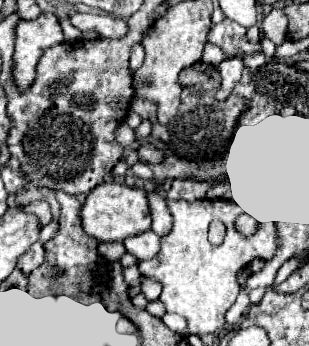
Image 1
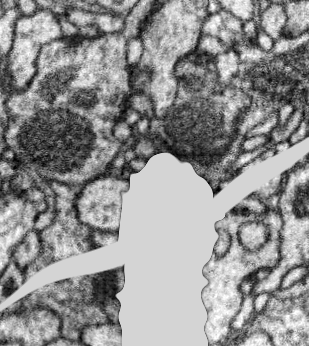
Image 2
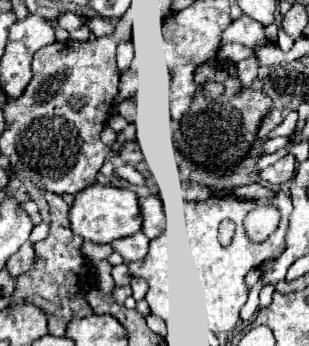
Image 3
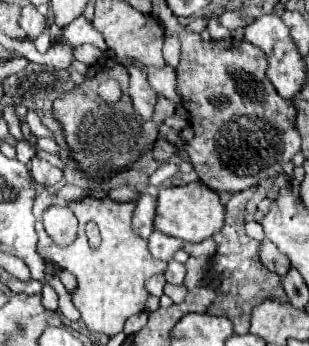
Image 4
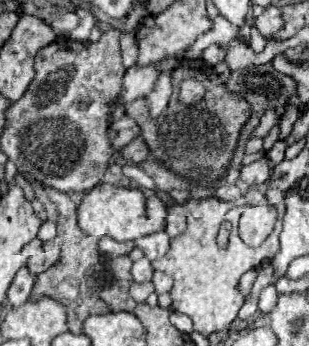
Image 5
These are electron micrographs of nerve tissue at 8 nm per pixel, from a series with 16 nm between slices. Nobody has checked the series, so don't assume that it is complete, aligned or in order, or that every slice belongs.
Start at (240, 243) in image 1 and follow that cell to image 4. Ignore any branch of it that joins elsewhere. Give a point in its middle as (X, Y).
(109, 281)

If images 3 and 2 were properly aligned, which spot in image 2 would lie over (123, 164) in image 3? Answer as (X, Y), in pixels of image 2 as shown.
(135, 157)

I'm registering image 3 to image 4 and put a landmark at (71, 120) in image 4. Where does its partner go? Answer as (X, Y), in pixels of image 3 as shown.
(253, 118)

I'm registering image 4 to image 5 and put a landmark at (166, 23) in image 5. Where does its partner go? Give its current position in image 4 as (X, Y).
(134, 22)

